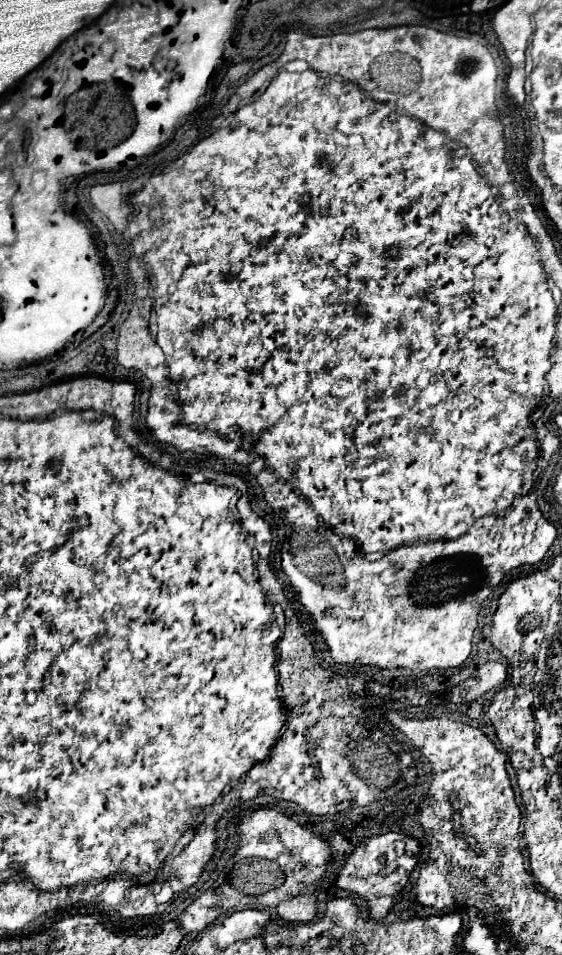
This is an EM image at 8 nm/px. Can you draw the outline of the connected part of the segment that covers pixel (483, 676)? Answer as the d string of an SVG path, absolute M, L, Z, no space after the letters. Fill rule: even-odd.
M489 662L489 664L483 664L477 674L479 674L479 680L483 682L483 694L487 694L489 690L505 684L507 666L503 662Z

